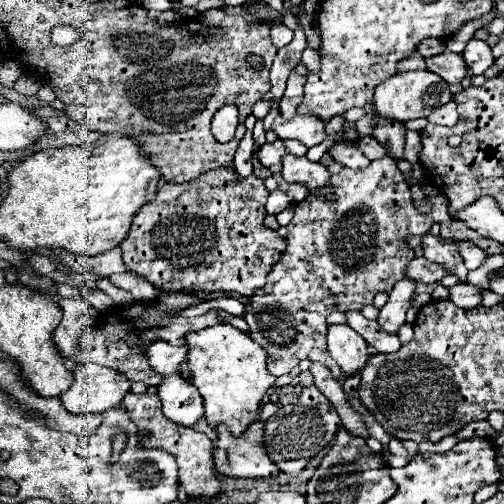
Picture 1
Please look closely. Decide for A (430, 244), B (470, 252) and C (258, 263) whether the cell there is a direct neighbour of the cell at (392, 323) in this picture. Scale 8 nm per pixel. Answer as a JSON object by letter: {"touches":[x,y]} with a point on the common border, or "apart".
{"A":"apart","B":"apart","C":"apart"}

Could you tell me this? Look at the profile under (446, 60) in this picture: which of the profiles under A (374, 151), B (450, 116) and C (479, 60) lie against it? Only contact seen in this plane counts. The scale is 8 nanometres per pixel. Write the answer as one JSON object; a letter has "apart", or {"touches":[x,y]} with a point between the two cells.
{"A":"apart","B":"apart","C":{"touches":[465,62]}}

